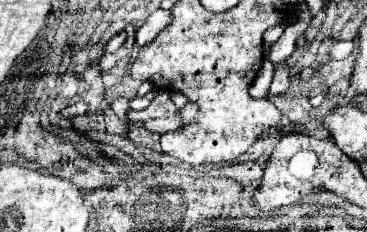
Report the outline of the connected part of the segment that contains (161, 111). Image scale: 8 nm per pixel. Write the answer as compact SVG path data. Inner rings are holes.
M161 91L161 93L155 95L155 99L151 101L149 107L145 107L145 109L141 109L141 111L129 109L129 111L127 111L127 117L129 117L131 121L135 121L135 123L143 123L143 121L147 121L147 119L169 117L169 115L174 115L176 113L179 113L181 116L181 111L183 111L183 109L178 111L176 106L173 105L169 93L167 93L167 91Z

